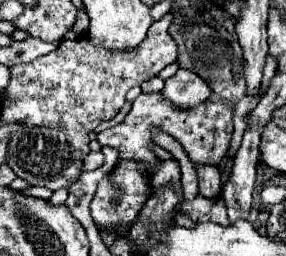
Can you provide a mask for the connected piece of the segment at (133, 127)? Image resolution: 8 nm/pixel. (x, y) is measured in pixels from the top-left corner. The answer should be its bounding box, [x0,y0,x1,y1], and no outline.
[97,94,233,168]

